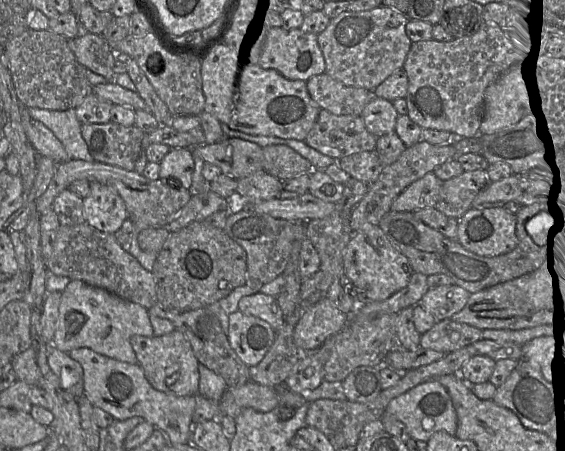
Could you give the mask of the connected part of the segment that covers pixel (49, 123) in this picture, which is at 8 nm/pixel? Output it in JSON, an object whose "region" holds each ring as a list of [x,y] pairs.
{"region":[[[28,108],[30,116],[45,125],[53,132],[56,138],[62,143],[69,160],[84,160],[93,162],[93,158],[88,151],[87,144],[81,134],[82,123],[77,119],[75,108],[65,111],[47,110],[40,108]]]}

